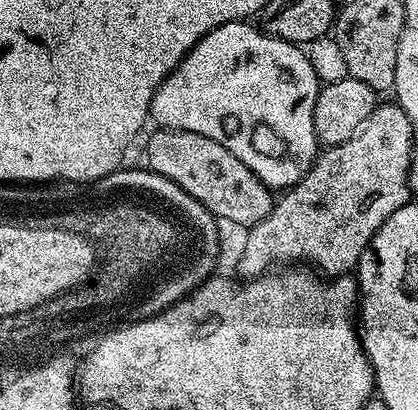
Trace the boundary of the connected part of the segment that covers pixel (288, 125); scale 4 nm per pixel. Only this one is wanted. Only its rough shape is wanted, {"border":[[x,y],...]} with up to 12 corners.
{"border":[[222,23],[150,118],[290,189],[321,151],[306,50]]}

